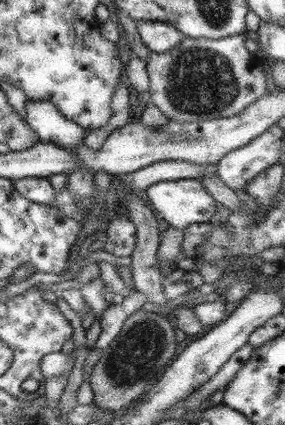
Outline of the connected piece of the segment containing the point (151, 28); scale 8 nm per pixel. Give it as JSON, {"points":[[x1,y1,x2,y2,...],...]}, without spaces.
{"points":[[139,20,136,27,145,48,157,54,169,52,171,48,175,48,178,45,179,41,183,40,181,33,173,26,168,26,161,22]]}

